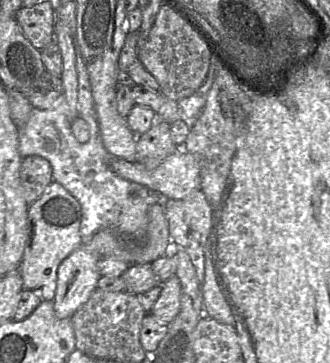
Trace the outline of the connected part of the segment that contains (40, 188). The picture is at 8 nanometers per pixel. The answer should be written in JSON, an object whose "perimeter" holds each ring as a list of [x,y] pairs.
{"perimeter":[[[27,156],[21,163],[20,179],[24,198],[30,205],[39,199],[54,181],[52,166],[41,156]]]}

